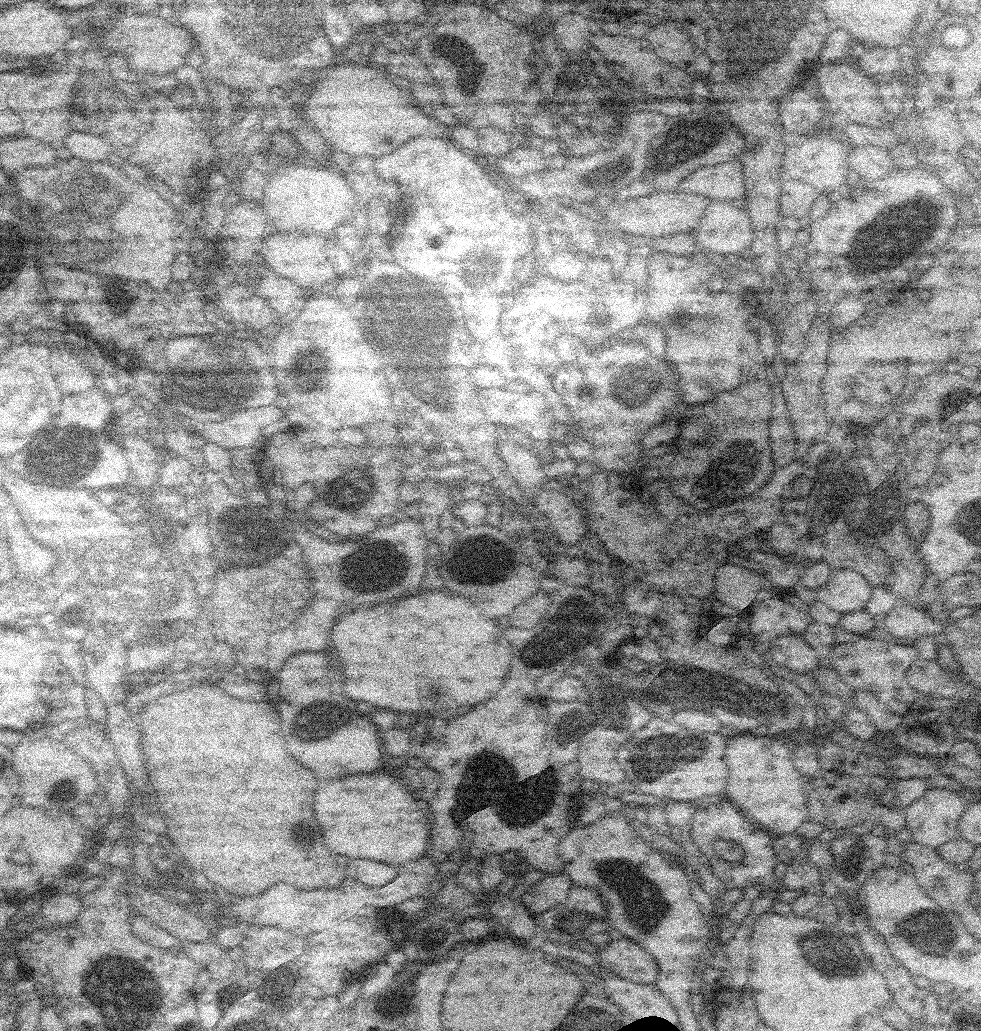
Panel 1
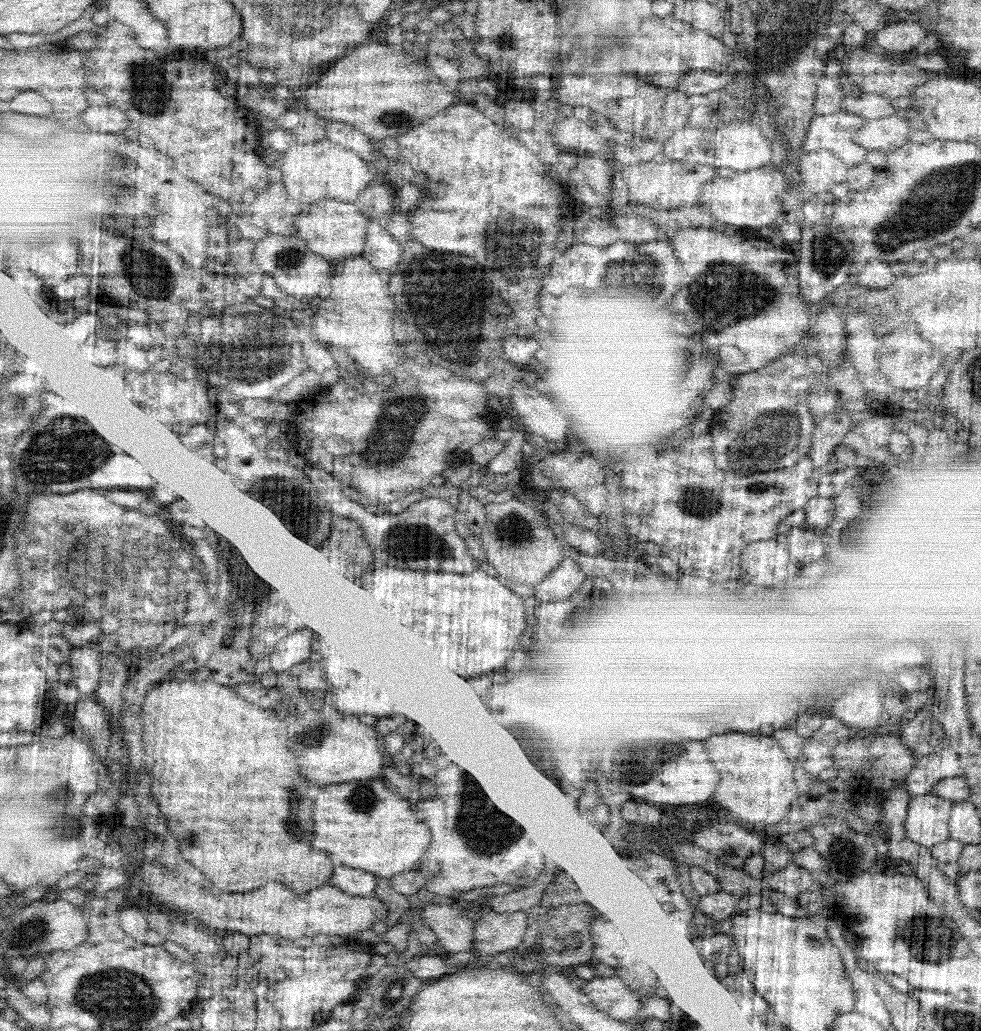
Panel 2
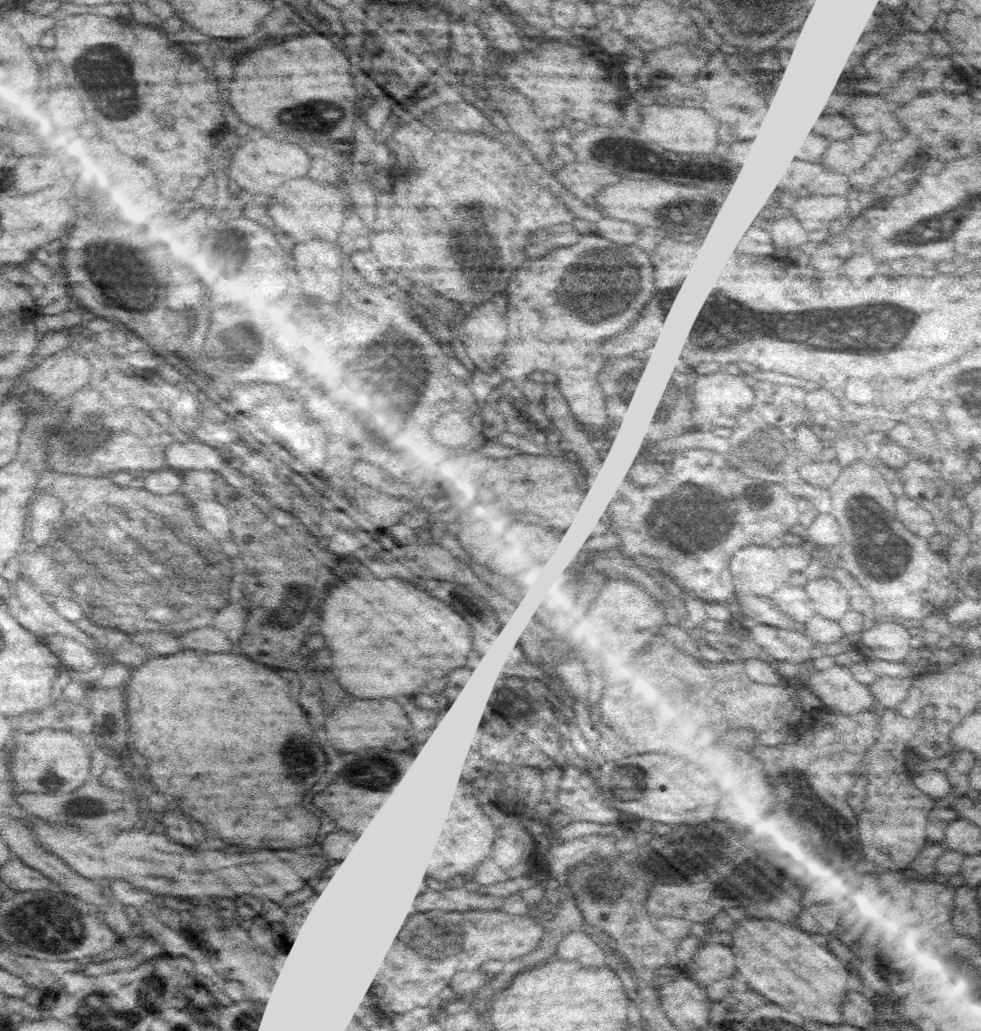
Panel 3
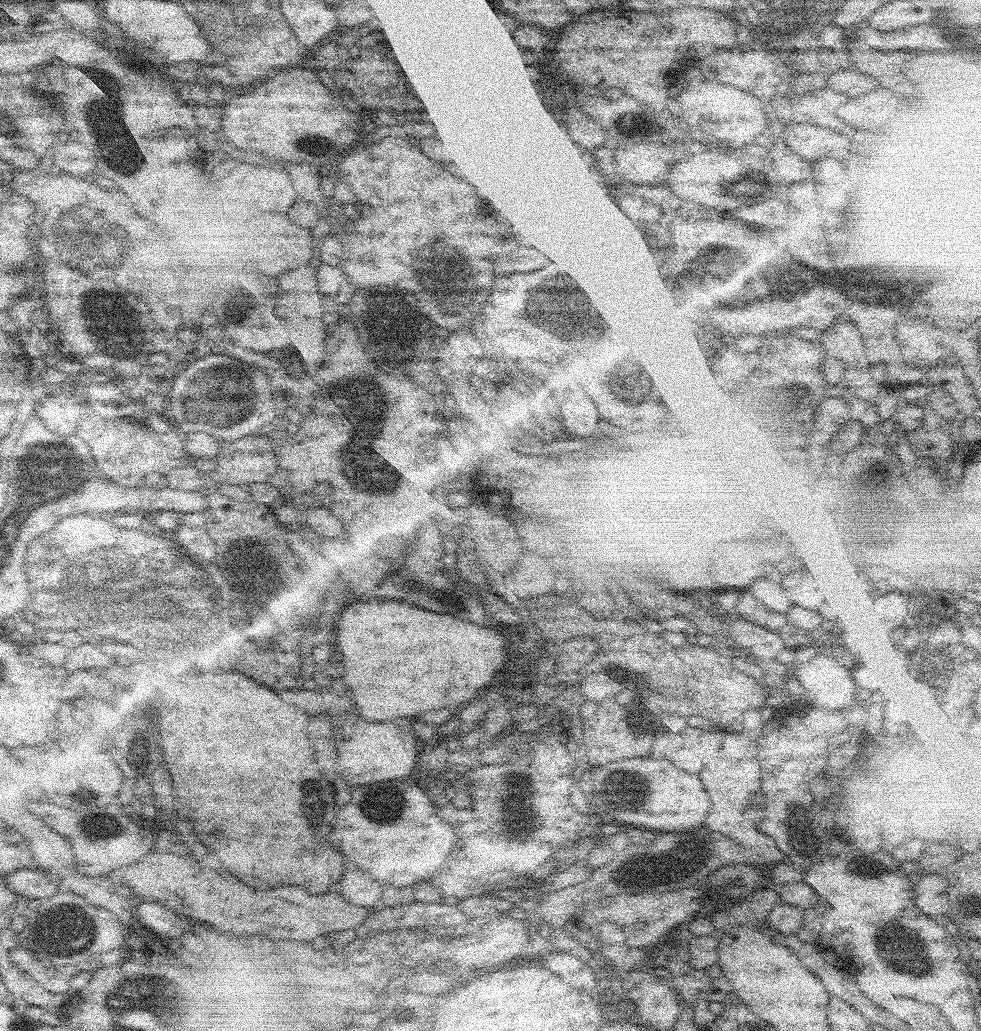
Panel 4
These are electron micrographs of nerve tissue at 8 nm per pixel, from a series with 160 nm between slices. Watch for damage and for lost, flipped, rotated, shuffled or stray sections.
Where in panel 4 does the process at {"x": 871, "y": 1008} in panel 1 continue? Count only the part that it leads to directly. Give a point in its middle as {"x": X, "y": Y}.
{"x": 771, "y": 979}

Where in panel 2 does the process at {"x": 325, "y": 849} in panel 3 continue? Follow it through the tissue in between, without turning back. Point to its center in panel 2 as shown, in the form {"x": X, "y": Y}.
{"x": 348, "y": 880}

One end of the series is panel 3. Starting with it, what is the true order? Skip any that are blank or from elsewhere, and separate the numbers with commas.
3, 4, 2, 1

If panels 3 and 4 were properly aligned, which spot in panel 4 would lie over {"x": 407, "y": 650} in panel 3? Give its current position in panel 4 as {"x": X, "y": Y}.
{"x": 413, "y": 668}

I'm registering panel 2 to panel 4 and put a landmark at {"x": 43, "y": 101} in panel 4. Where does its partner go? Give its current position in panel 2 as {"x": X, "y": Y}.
{"x": 66, "y": 57}

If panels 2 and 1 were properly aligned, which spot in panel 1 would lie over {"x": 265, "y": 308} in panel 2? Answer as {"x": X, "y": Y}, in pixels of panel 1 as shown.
{"x": 237, "y": 333}

